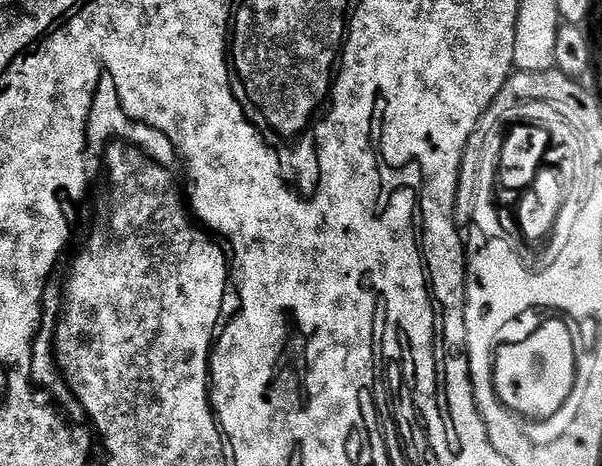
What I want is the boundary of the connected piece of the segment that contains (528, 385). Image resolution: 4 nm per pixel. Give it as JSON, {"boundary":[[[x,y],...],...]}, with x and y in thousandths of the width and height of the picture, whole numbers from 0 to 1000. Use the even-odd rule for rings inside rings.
{"boundary":[[[924,678],[912,680],[890,712],[859,736],[836,736],[824,745],[821,758],[819,824],[826,854],[850,888],[875,901],[882,891],[910,891],[927,878],[932,856],[935,807],[949,800],[949,762],[944,745],[949,740],[947,700],[940,689],[929,691]]]}

